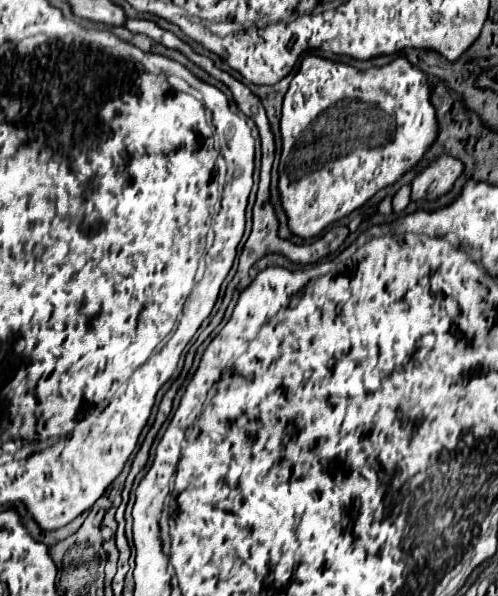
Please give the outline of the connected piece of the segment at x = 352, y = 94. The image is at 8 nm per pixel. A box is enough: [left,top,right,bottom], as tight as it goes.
[279,54,439,238]

